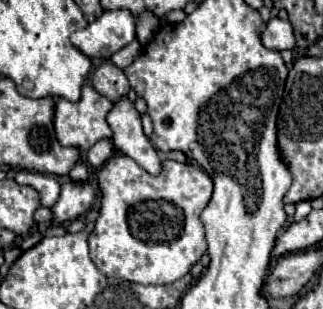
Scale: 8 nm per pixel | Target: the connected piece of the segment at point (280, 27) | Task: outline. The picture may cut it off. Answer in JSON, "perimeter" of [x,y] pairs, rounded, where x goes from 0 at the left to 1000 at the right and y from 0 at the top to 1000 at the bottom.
{"perimeter":[[[842,58],[824,91],[805,110],[805,129],[824,155],[842,162],[904,162],[910,155],[910,110],[904,110],[904,84],[892,65],[867,65],[867,58]]]}

